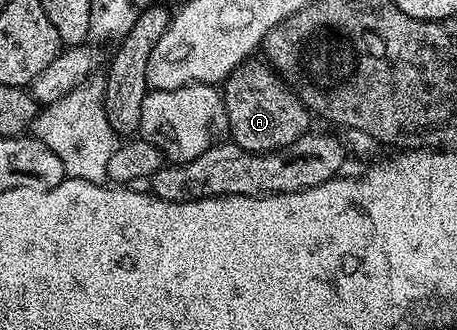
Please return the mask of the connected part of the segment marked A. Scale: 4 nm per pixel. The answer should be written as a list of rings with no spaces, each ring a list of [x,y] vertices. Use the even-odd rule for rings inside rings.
[[[247,60],[241,66],[237,66],[226,77],[221,87],[230,125],[228,138],[253,154],[271,154],[274,150],[283,150],[311,133],[312,115],[297,93],[283,81],[277,70],[265,61],[254,61]]]

